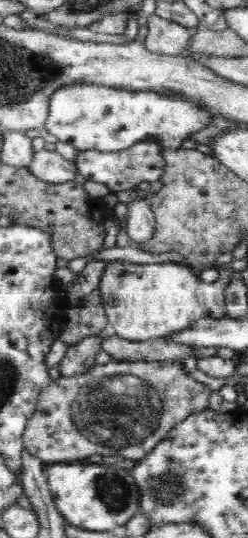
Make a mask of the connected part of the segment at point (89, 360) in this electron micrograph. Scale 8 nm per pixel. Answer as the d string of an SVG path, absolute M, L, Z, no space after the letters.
M99 335L90 336L80 340L77 344L69 345L59 362L61 376L70 377L85 372L95 364L95 356L102 350L102 340Z

